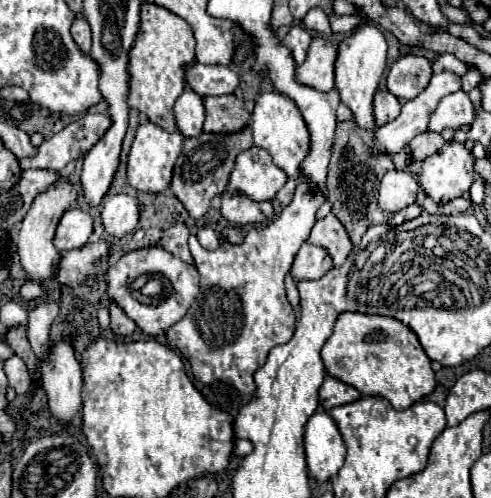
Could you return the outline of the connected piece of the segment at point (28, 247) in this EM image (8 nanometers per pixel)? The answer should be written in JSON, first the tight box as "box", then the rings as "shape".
{"box":[18,180,78,302],"shape":[[[58,180],[52,188],[48,188],[44,194],[40,194],[32,208],[28,210],[26,218],[22,220],[22,228],[18,232],[18,254],[20,254],[20,264],[28,276],[28,280],[20,286],[20,296],[24,302],[32,302],[38,296],[42,296],[44,292],[44,282],[50,280],[60,264],[60,252],[54,248],[52,238],[54,238],[54,230],[56,230],[56,222],[60,222],[60,214],[64,214],[64,210],[70,208],[70,204],[76,200],[78,190],[64,180]]]}

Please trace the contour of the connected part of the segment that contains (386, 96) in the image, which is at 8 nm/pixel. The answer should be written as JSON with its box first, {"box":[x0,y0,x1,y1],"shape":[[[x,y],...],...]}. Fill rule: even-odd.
{"box":[374,90,400,126],"shape":[[[378,90],[376,94],[374,94],[374,122],[376,122],[376,126],[384,126],[386,122],[390,122],[390,120],[394,120],[396,118],[396,114],[400,114],[400,100],[394,96],[394,94],[390,94],[388,90]]]}

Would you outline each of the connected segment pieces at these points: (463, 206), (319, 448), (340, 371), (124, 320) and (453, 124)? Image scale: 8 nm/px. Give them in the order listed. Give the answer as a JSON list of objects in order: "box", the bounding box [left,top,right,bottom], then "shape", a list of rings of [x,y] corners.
[{"box":[442,198,472,214],"shape":[[[456,198],[448,204],[442,206],[442,214],[460,214],[460,212],[466,212],[472,208],[472,200],[466,200],[466,198]]]},{"box":[304,412,346,482],"shape":[[[316,412],[308,420],[304,446],[308,472],[314,480],[328,482],[342,468],[346,446],[328,412]]]},{"box":[322,312,436,410],"shape":[[[342,312],[334,324],[332,336],[322,346],[322,362],[330,376],[356,386],[364,396],[382,396],[390,400],[396,410],[404,410],[412,406],[416,400],[428,396],[436,388],[436,378],[430,368],[430,358],[418,342],[418,336],[400,320],[388,316],[370,316],[360,312]]]},{"box":[110,302,136,336],"shape":[[[112,302],[110,306],[110,328],[116,336],[132,336],[136,330],[134,320],[128,318],[126,312],[116,302]]]},{"box":[428,90,474,132],"shape":[[[458,90],[454,94],[444,96],[438,102],[438,108],[430,116],[428,130],[430,132],[442,132],[444,128],[460,128],[462,124],[472,124],[474,110],[468,94],[464,90]]]}]

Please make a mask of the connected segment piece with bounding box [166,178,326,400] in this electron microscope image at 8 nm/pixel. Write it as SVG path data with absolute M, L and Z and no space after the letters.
M300 178L292 202L284 206L282 214L264 228L252 228L242 244L220 242L216 250L204 250L196 236L190 236L190 252L196 260L196 270L200 274L200 294L190 306L188 314L166 330L166 338L172 350L178 350L184 358L188 358L192 372L200 382L212 384L214 380L222 380L226 384L232 384L244 396L244 400L252 398L256 390L256 370L264 366L266 356L274 346L288 342L294 334L296 316L290 302L286 300L284 278L292 268L298 248L302 246L302 242L308 240L308 234L316 222L316 210L322 206L324 200L324 190L320 190L308 178Z

